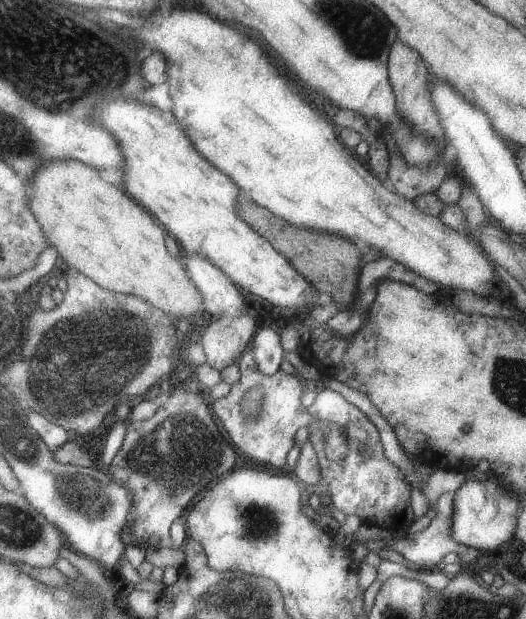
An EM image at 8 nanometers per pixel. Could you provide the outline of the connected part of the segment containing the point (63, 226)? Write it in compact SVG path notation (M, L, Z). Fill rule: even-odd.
M53 159L41 166L41 170L37 169L33 188L35 194L31 190L30 200L33 212L48 233L50 242L59 246L58 251L66 260L69 271L85 273L109 290L153 300L153 304L165 308L165 312L173 312L177 322L183 318L207 319L204 292L190 275L188 265L181 262L180 256L177 258L171 254L167 232L159 226L155 215L123 188L107 182L97 168L82 160Z

